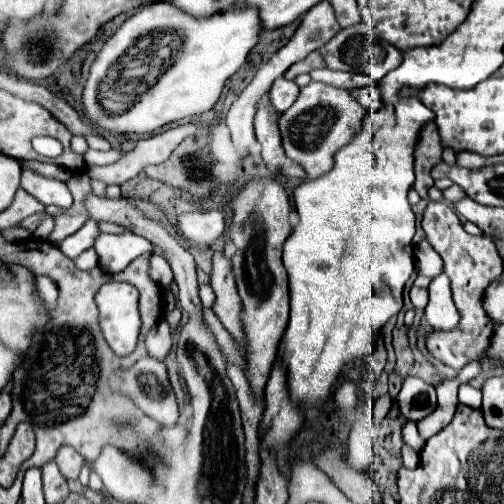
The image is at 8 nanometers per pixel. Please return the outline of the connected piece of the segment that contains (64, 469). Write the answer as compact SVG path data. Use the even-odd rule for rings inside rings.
M61 446L57 456L55 456L55 462L61 470L61 474L67 478L67 480L77 480L79 472L81 472L81 466L85 464L85 460L81 458L81 454L77 454L71 446Z

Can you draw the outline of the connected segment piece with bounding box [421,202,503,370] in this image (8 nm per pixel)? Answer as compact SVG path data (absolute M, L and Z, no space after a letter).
M429 202L424 211L421 226L425 230L427 242L443 258L443 272L451 280L453 302L457 304L457 312L461 312L461 324L457 324L457 328L453 328L453 332L431 330L425 336L425 346L433 354L435 360L441 360L443 364L447 364L451 368L461 370L465 364L479 360L489 346L493 324L489 322L489 318L481 306L481 298L483 298L481 294L485 292L485 288L489 286L491 280L501 276L503 260L497 254L493 238L489 238L485 234L481 234L481 236L467 234L463 224L459 222L455 210L447 204Z

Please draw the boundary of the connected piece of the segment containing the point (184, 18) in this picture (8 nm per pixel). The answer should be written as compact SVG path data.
M157 2L157 4L151 4L151 6L145 6L141 12L133 14L131 18L127 18L123 22L123 26L105 42L103 50L99 52L99 56L95 58L93 66L91 66L91 74L87 78L87 84L85 84L85 90L83 90L83 110L85 110L85 116L95 122L99 128L111 132L111 134L149 134L149 132L155 132L159 130L161 126L169 124L169 122L175 122L175 120L181 120L181 118L187 118L187 116L197 116L197 114L203 114L207 112L221 96L221 90L223 90L223 84L229 76L233 76L239 66L245 62L249 50L257 44L257 36L261 32L261 24L259 24L259 16L257 16L257 10L255 8L245 8L245 10L229 10L229 12L223 12L223 14L215 14L215 16L209 16L209 18L191 18L187 16L185 12L179 12L175 6L171 6L169 2Z

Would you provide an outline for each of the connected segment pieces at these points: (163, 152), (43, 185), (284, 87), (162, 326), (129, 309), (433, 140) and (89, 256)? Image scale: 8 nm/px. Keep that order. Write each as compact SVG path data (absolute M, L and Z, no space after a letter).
M189 122L177 128L171 128L163 134L145 138L145 140L137 140L135 148L129 150L127 154L123 154L123 158L111 166L89 166L85 172L91 178L99 178L105 184L123 184L131 178L135 178L139 172L143 172L145 166L149 164L161 164L165 162L171 152L177 148L177 144L187 138L193 136L197 130L197 124Z
M27 162L19 164L21 164L21 188L29 192L33 198L37 198L41 204L45 206L55 204L59 208L69 208L73 204L73 196L65 182L37 174L35 170L27 168Z
M285 76L277 78L269 90L269 96L271 96L271 104L279 110L279 112L285 112L299 96L299 86L293 82L293 80L287 80Z
M159 320L157 326L153 326L147 334L147 350L149 350L149 356L153 356L155 360L163 360L169 350L173 346L173 340L171 340L171 332L169 332L169 326L165 320Z
M107 282L97 292L101 332L119 356L131 354L137 346L141 318L137 308L137 290L125 282Z
M427 124L421 132L419 144L415 148L415 184L413 188L419 192L419 196L427 198L429 188L433 186L433 178L431 178L431 168L435 164L441 162L441 138L437 132L435 124Z
M89 248L89 250L85 250L83 254L79 254L79 256L75 258L75 264L77 264L77 268L81 268L81 270L91 270L91 268L95 268L95 266L99 264L99 256L97 256L95 248Z

